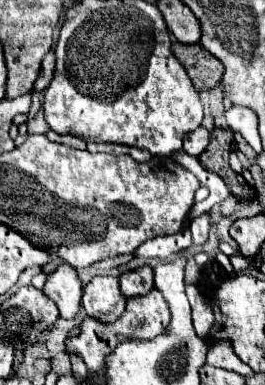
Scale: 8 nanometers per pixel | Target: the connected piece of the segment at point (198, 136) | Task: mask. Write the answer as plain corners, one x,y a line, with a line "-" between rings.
198,127
194,131
190,131
186,137
184,137
184,151
188,155
200,155
210,143
210,133
204,129
204,127

